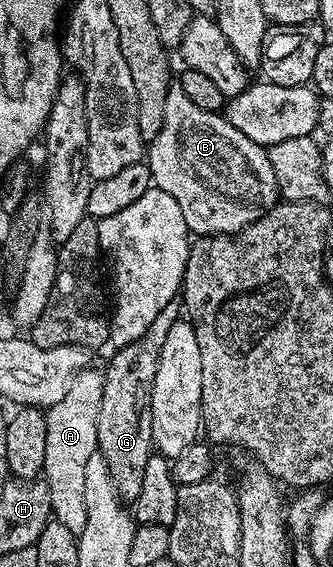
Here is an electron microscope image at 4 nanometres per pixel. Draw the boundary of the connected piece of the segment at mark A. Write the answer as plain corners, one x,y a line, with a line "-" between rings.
86,368
71,380
67,396
59,404
45,410
47,420
47,456
43,471
43,483
50,492
52,517
71,528
78,536
87,525
87,504
83,504
84,474
87,460
98,453
96,424
99,422
99,408
102,403
104,373
100,369

